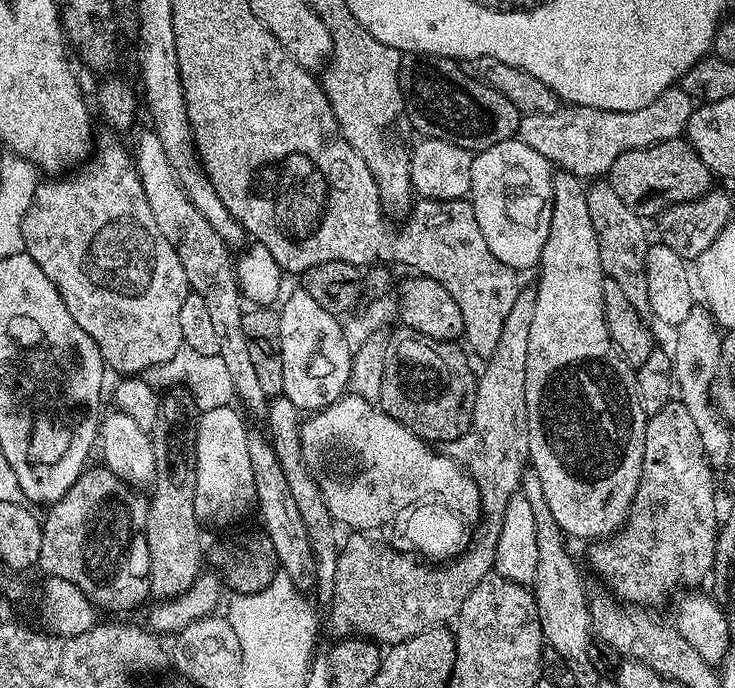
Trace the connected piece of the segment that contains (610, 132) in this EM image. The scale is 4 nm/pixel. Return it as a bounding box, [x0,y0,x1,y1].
[516,86,693,180]

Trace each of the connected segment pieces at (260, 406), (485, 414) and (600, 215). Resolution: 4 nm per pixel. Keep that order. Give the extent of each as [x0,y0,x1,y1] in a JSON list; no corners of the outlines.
[[134,130,270,417],[328,290,536,646],[587,182,650,314]]

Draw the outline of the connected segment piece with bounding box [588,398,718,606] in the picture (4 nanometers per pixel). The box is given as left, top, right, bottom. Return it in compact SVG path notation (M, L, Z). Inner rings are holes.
M673 398L668 401L666 406L662 406L662 410L658 410L658 414L654 414L648 418L646 426L646 438L644 439L644 457L642 458L642 470L640 471L640 481L638 482L638 490L634 494L634 502L630 506L627 518L624 519L624 526L616 533L615 536L608 537L591 545L592 548L588 552L588 560L592 563L594 571L600 575L600 580L605 589L611 592L617 600L627 602L633 606L656 606L660 599L667 592L672 592L675 588L684 588L680 590L692 590L700 584L704 579L711 577L714 572L716 562L716 533L718 531L718 516L716 520L716 484L712 481L712 468L708 455L704 453L702 446L702 438L698 438L698 426L694 426L694 418L690 418L690 410L686 410L686 406L680 403L679 399Z

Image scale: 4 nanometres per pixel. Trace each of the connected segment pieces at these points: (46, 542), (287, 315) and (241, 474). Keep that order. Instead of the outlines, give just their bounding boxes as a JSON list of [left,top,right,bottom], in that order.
[[39,466,150,612],[278,290,354,414],[194,407,256,525]]

